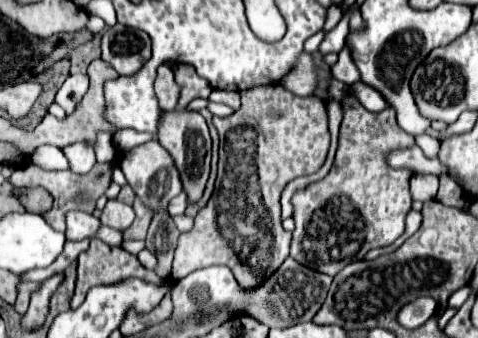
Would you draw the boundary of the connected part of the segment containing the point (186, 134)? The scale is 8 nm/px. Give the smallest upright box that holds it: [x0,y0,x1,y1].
[157,110,211,202]

